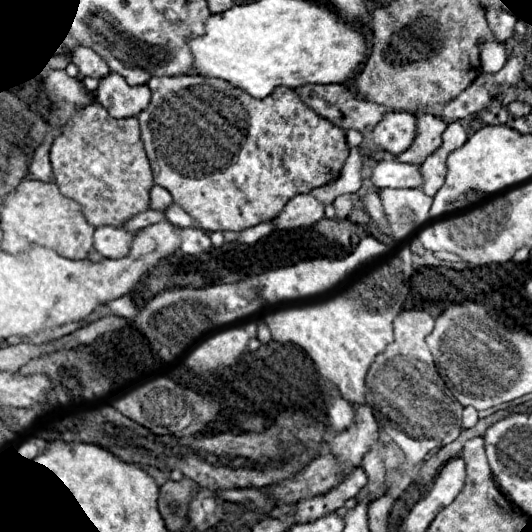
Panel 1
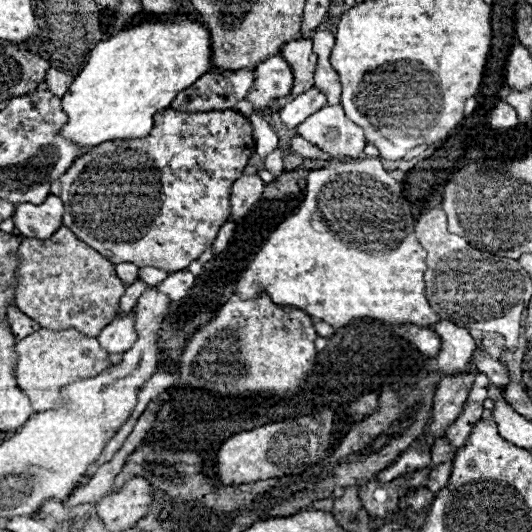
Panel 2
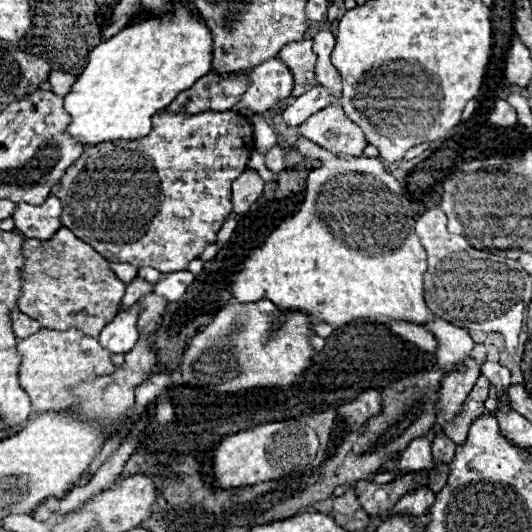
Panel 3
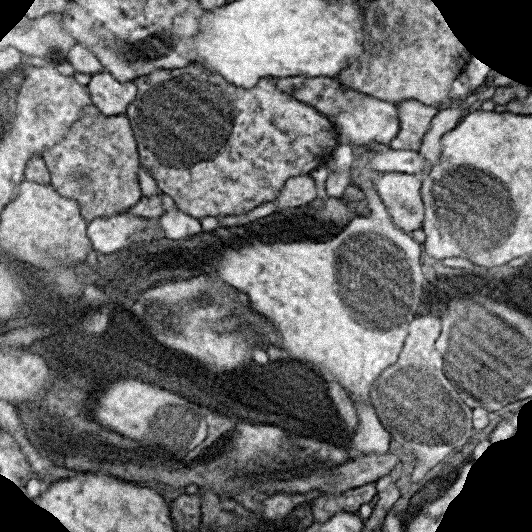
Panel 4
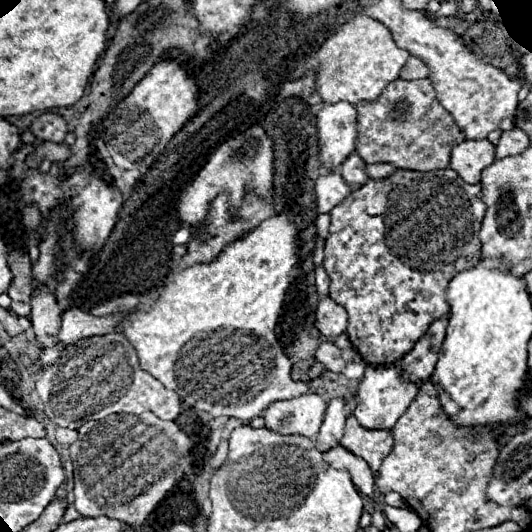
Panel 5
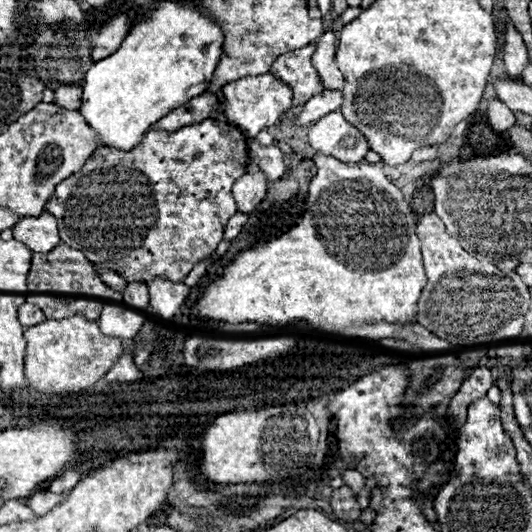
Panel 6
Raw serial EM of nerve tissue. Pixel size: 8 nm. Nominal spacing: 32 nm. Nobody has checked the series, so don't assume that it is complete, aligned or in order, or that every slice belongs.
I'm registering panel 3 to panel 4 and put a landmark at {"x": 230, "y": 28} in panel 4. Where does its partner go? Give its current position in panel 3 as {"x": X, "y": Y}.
{"x": 96, "y": 96}

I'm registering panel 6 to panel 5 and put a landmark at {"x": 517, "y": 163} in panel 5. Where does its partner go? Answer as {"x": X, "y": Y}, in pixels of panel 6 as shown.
{"x": 5, "y": 201}

